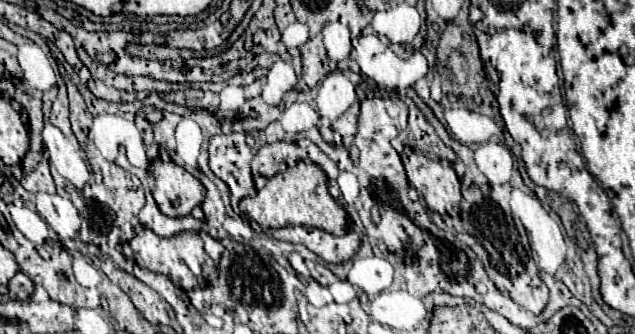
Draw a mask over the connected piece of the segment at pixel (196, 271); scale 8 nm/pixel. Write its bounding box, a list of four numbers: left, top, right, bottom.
[129,228,217,290]

